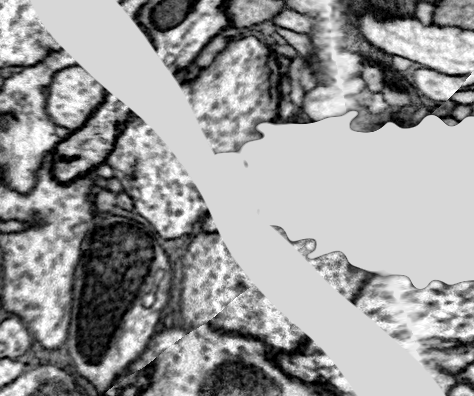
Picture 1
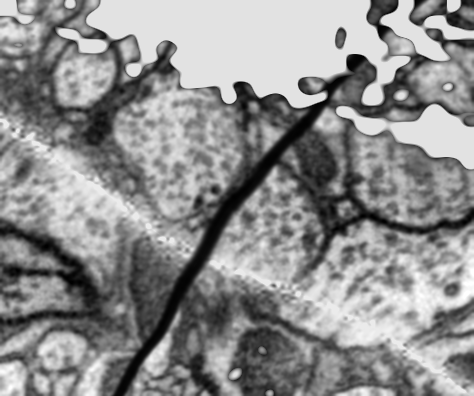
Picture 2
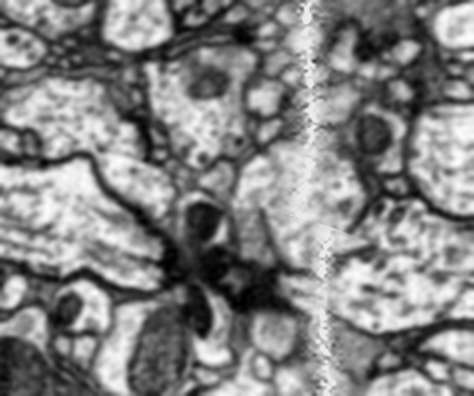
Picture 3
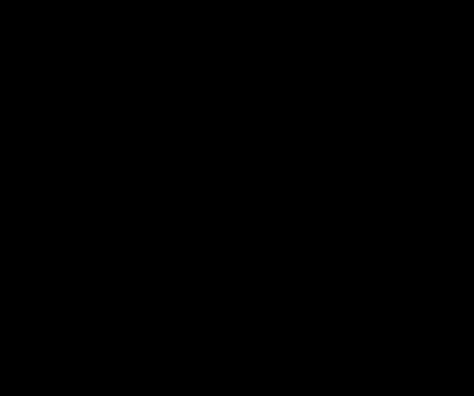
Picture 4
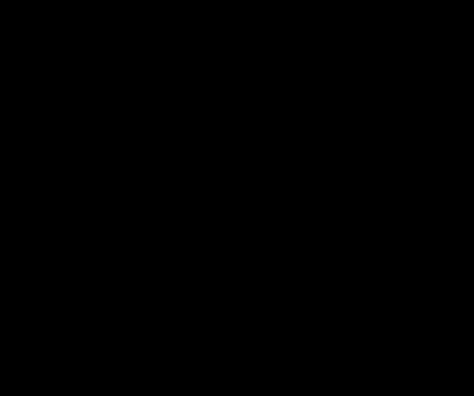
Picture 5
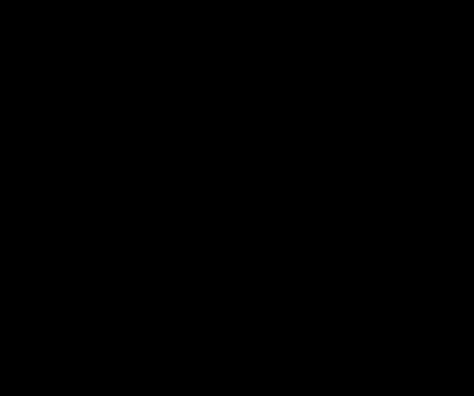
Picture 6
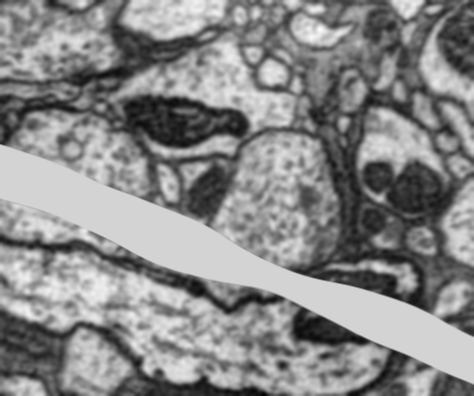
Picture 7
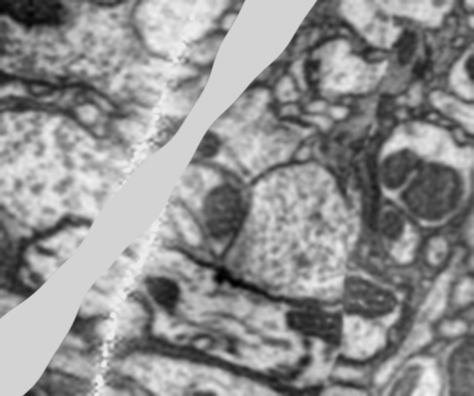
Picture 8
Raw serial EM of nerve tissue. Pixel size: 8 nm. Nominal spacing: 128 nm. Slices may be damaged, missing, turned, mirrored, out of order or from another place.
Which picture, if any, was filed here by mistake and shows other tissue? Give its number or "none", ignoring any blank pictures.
none

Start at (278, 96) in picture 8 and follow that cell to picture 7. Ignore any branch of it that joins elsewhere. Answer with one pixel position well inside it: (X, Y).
(253, 54)

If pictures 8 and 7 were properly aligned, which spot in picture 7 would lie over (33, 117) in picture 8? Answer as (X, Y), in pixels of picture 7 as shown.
(61, 116)

